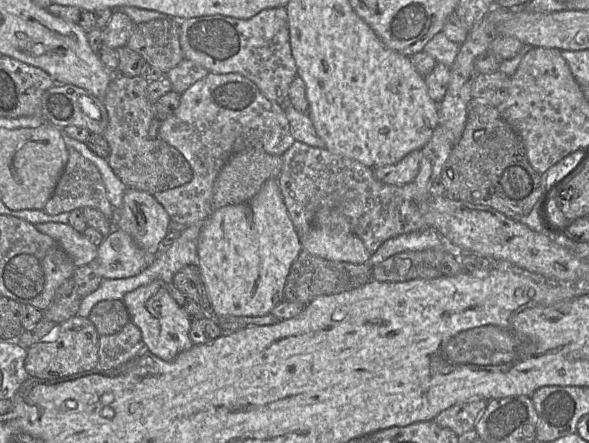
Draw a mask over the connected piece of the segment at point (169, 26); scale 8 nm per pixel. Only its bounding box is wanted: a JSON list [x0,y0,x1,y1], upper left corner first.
[126,17,184,74]

